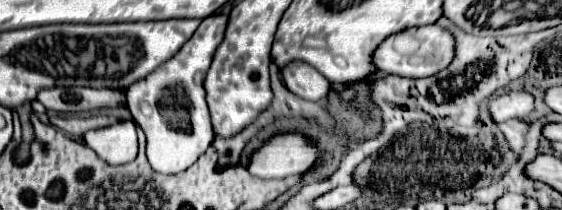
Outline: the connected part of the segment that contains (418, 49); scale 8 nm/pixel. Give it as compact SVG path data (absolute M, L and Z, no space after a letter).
M440 25L412 27L396 35L390 35L382 43L382 47L378 47L374 53L374 65L380 71L400 77L414 77L414 79L436 75L438 71L446 69L452 63L452 59L454 59L454 37L450 35L448 29Z

